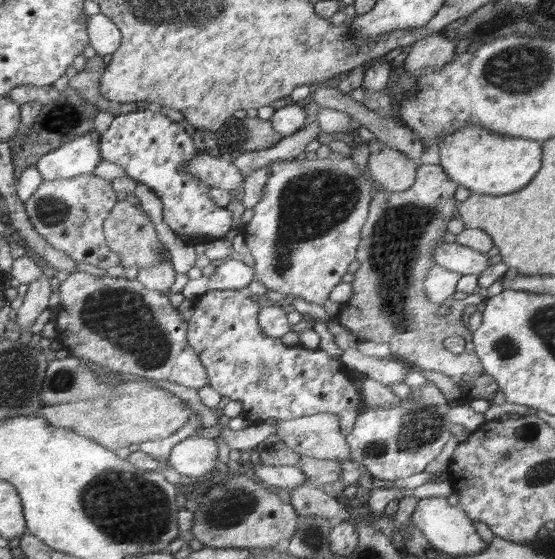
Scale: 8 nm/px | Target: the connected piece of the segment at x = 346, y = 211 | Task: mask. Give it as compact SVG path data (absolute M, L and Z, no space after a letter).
M333 153L327 158L317 158L316 156L302 156L300 159L292 161L276 160L274 163L268 166L268 178L266 181L266 192L261 196L261 199L256 204L254 210L254 217L248 224L244 225L242 232L244 233L244 240L246 246L249 248L250 254L254 258L254 270L255 280L258 280L268 289L272 289L282 294L293 294L298 299L306 300L306 302L312 302L312 304L323 304L328 300L330 292L342 282L342 274L348 272L348 266L357 259L357 248L360 244L360 234L362 226L366 222L366 216L368 216L368 202L372 200L370 198L370 188L372 184L370 182L364 182L368 175L362 171L358 164L354 163L352 158L344 157L341 154Z

